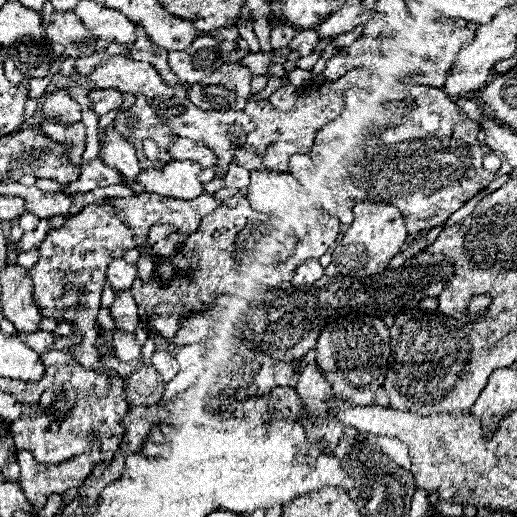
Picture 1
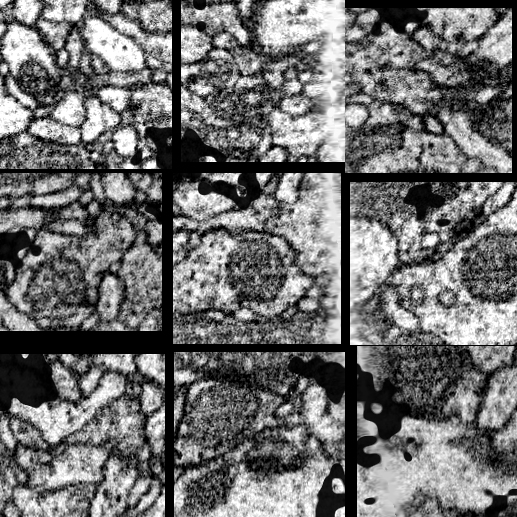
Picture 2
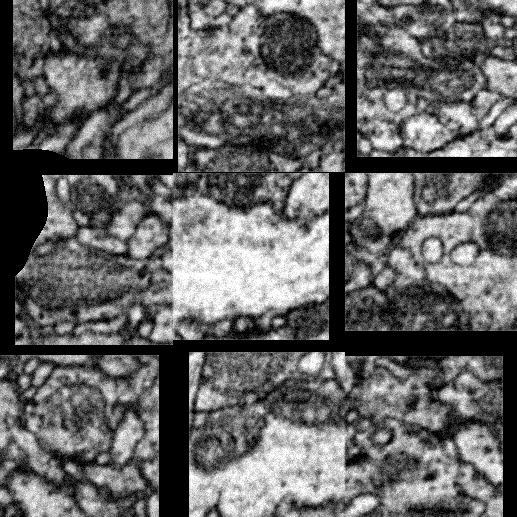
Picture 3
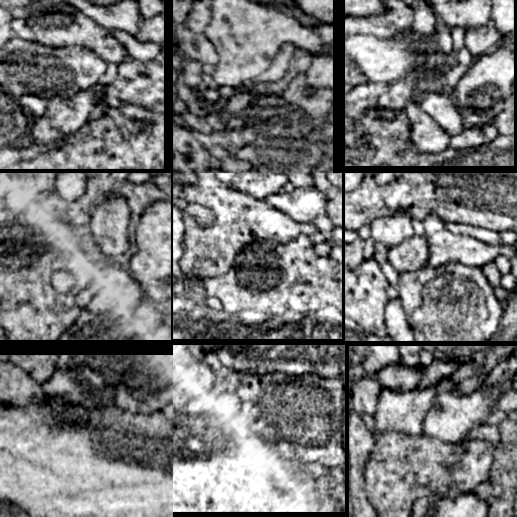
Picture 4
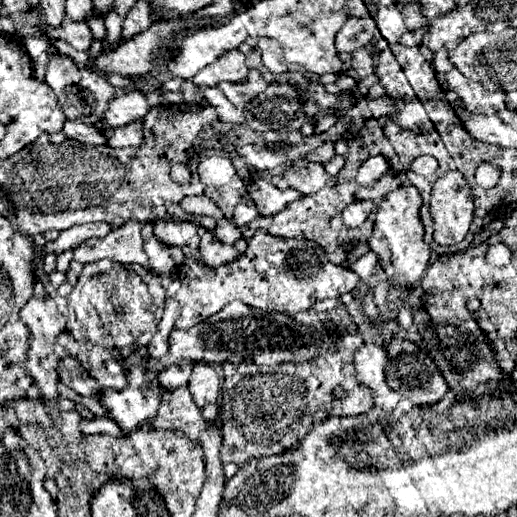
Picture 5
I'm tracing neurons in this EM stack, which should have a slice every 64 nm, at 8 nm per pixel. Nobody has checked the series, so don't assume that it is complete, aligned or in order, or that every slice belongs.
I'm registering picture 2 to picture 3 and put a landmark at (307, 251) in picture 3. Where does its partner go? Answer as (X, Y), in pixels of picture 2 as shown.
(500, 447)

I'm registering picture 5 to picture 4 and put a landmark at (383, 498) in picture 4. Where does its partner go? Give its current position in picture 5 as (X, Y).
(191, 487)

